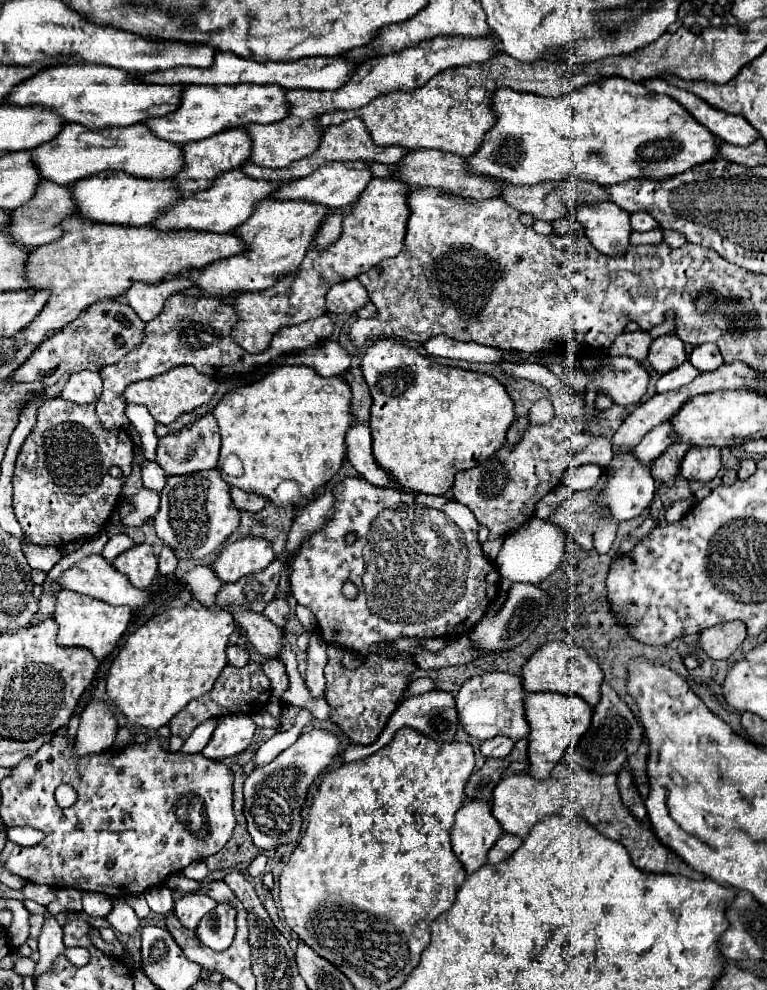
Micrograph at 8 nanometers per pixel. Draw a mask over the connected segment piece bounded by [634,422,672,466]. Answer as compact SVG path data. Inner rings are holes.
M664 422L662 426L656 426L656 430L650 430L642 442L634 448L636 460L644 466L648 466L650 462L654 462L668 446L672 444L672 428L668 426L668 422Z

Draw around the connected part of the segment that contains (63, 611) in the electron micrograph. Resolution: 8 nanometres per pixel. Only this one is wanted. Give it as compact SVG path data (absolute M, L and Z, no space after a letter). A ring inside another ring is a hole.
M62 590L62 594L58 594L56 612L52 618L60 626L60 630L58 630L60 646L88 648L88 650L92 650L92 654L96 654L98 660L104 660L106 656L112 654L112 650L118 646L122 634L128 630L132 610L128 606L108 606L106 602L100 602L86 594L78 594L74 590Z

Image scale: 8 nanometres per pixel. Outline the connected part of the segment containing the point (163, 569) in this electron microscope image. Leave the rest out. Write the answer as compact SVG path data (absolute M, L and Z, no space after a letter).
M164 546L158 556L158 572L166 576L166 574L172 574L176 570L176 566L178 566L178 558L176 558L174 550L170 550L170 546Z

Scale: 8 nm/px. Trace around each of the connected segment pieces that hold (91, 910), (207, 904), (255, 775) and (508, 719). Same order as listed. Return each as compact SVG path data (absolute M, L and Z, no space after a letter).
M84 892L82 894L82 904L84 904L82 910L90 916L96 916L96 918L102 918L102 916L110 914L110 910L112 910L112 904L110 904L108 896L98 894L98 892Z
M188 892L184 896L180 896L174 904L174 914L178 916L178 920L186 926L186 928L196 928L200 918L212 910L212 906L216 906L216 902L212 898L208 898L204 892Z
M314 728L302 734L294 746L278 754L268 766L254 768L244 784L244 812L248 822L248 832L260 850L274 850L282 844L292 844L300 838L302 828L302 808L314 780L332 766L336 756L342 752L342 738L330 730Z
M490 672L486 676L470 678L462 684L456 696L456 708L462 728L476 740L484 742L498 734L508 736L512 740L520 740L528 736L528 720L524 710L526 690L522 678L508 672Z

